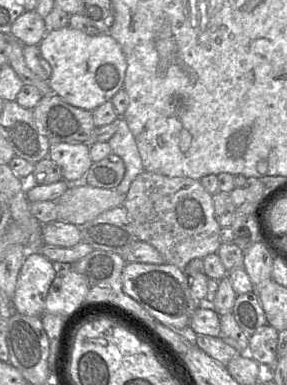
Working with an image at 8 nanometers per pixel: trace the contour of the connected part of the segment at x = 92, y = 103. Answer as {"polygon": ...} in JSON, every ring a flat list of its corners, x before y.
{"polygon":[[67,25,48,30,39,49,52,69,48,79,52,92,75,107,93,111,123,88,126,58,120,45,107,32,91,36]]}

